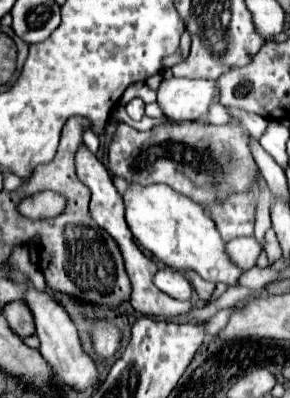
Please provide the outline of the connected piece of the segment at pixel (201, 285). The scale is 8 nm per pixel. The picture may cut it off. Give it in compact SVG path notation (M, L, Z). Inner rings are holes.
M192 270L186 272L186 278L190 280L190 284L192 284L194 292L198 294L198 298L200 298L202 302L210 302L210 298L212 298L216 286L210 284L210 282L206 282L206 280L202 280L202 278L200 278L196 272L192 272Z

